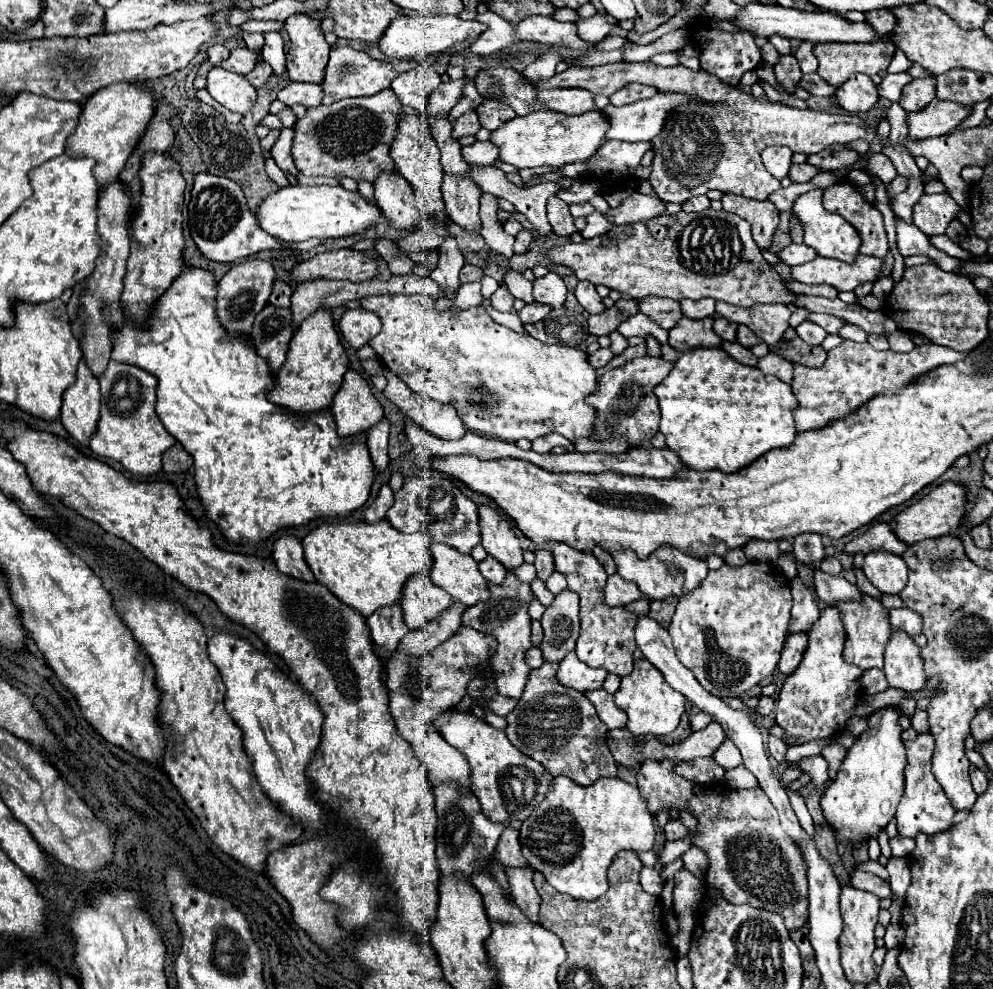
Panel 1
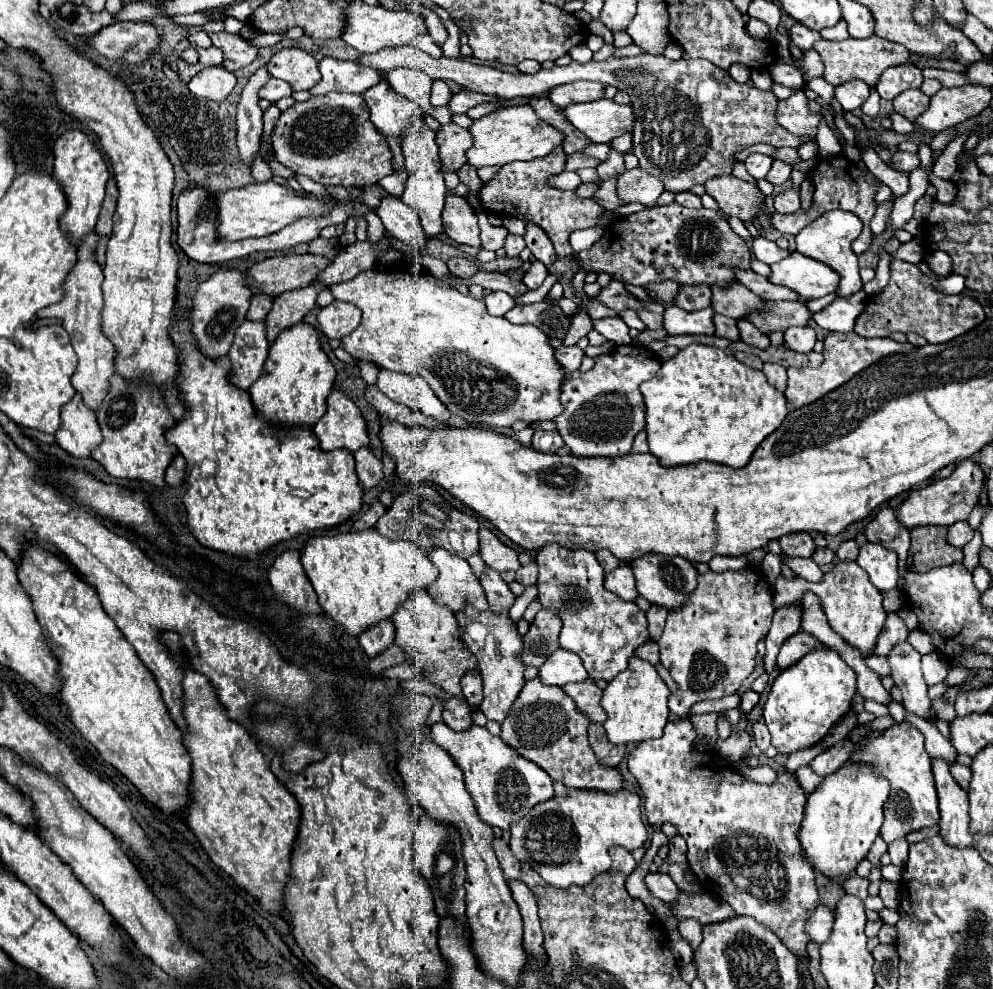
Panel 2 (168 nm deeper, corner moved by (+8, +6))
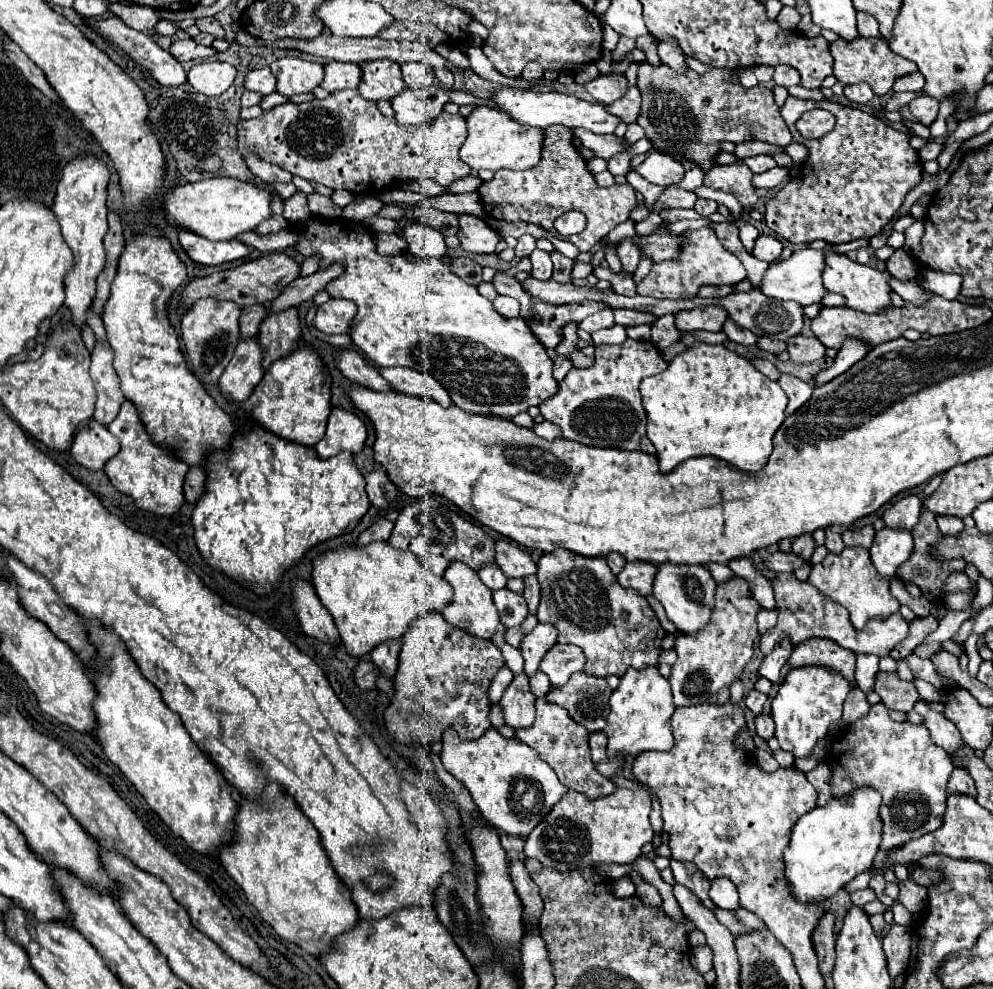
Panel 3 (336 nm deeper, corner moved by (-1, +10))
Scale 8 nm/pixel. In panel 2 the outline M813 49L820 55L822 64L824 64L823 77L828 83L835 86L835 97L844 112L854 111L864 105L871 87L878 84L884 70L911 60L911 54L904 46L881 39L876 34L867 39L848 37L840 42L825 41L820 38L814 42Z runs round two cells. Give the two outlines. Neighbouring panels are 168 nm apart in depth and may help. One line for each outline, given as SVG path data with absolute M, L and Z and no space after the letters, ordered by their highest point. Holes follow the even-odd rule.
M876 34L867 37L867 39L848 37L840 42L825 41L820 38L820 40L814 42L813 49L820 55L822 64L824 64L824 79L833 86L840 86L851 79L860 79L865 81L871 88L878 84L882 73L888 67L902 65L911 60L911 54L904 46L881 39Z
M851 79L847 83L835 86L835 97L844 112L854 111L864 105L870 94L870 86L860 79Z

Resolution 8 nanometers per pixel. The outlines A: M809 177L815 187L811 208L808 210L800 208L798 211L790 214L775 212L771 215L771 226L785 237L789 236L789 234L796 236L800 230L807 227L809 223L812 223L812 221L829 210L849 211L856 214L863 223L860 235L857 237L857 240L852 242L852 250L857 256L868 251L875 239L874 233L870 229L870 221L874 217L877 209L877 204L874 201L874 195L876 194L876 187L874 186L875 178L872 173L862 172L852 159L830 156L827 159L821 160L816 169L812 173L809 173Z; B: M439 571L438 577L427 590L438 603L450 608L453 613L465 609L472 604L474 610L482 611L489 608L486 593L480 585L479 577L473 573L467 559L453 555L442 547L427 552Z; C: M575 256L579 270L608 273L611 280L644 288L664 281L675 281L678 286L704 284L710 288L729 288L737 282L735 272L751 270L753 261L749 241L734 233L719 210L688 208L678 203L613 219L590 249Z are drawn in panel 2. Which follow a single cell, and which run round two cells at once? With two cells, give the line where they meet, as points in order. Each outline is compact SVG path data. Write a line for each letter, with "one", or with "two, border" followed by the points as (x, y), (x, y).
A: one
B: one
C: one

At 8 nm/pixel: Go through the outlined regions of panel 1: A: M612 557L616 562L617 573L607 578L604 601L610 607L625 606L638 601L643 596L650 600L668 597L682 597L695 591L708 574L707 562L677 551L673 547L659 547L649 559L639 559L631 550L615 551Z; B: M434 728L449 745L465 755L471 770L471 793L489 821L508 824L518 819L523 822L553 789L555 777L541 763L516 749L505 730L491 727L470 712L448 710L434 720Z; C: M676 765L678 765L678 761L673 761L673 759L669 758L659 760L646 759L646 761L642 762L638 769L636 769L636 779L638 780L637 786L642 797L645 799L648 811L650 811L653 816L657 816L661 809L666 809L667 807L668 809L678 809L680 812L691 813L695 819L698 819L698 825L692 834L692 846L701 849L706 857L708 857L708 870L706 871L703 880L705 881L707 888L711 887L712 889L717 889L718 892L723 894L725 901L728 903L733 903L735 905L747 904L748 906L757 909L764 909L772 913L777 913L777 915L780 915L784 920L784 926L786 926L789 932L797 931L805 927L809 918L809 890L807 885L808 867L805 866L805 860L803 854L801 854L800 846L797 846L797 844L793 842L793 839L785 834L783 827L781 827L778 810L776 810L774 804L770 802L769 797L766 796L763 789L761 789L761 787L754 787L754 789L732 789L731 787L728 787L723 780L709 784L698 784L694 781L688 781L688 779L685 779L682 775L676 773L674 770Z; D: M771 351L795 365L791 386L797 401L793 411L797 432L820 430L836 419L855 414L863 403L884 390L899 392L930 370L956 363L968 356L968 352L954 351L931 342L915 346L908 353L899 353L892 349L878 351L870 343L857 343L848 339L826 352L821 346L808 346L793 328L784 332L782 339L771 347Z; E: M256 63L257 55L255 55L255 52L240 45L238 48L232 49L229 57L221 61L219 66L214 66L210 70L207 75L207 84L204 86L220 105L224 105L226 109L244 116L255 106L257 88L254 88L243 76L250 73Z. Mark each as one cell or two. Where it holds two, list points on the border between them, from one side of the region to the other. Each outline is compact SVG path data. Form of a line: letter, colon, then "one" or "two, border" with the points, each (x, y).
A: two, border (617, 572), (626, 580), (633, 582), (643, 595)
B: one
C: one
D: two, border (827, 352), (823, 364), (819, 367), (795, 365)
E: two, border (219, 66), (228, 71), (243, 75)

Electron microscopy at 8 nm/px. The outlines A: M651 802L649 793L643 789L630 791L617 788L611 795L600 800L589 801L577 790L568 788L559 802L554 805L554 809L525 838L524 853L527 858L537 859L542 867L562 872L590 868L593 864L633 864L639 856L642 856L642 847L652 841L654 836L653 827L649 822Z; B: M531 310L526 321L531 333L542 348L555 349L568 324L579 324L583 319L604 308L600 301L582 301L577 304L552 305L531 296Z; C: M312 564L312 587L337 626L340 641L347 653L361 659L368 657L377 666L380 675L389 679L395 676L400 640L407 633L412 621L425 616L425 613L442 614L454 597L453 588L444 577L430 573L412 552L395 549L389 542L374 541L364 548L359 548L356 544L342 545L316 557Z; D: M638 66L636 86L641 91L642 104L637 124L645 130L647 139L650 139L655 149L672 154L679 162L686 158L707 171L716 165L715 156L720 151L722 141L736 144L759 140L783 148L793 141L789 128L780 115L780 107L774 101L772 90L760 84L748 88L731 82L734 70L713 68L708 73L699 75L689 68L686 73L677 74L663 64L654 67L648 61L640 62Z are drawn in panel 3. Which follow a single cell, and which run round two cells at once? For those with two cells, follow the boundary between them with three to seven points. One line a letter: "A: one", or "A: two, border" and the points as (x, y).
A: one
B: one
C: two, border (399, 640), (391, 639), (382, 642), (368, 657)
D: one

